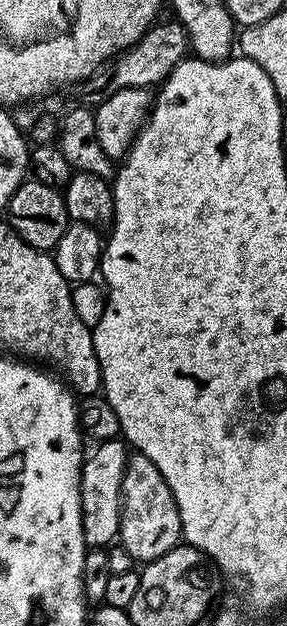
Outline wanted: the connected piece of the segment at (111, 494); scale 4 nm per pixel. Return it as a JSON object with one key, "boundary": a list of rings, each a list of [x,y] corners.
{"boundary":[[[124,438],[103,439],[93,452],[84,456],[81,465],[81,508],[86,544],[93,549],[105,549],[121,533],[121,486],[123,473],[129,464],[130,448]]]}

